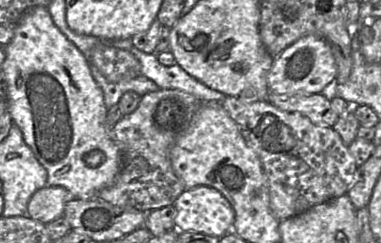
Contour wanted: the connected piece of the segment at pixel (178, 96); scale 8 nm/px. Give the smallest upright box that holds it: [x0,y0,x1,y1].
[97,89,200,212]

